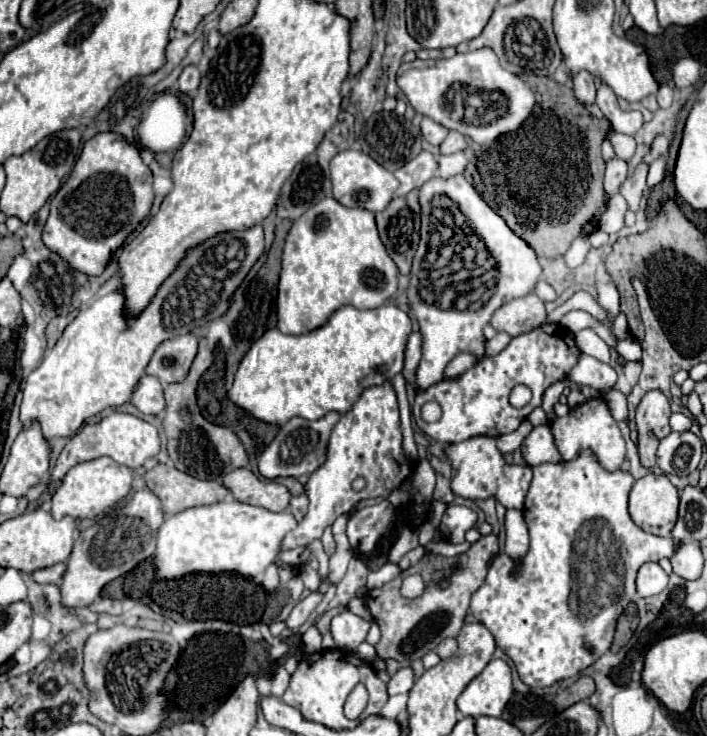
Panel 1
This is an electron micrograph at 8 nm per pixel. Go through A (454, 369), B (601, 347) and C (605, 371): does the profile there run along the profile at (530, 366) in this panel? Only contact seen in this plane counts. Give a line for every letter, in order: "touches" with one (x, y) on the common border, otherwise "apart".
A: touches (462, 373)
B: touches (576, 343)
C: touches (573, 366)

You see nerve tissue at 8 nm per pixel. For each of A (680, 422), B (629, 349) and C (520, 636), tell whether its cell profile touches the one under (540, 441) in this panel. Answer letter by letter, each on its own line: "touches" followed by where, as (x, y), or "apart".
A: apart
B: apart
C: touches (546, 462)

